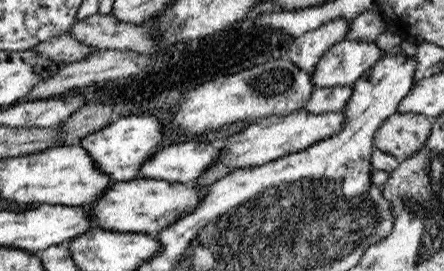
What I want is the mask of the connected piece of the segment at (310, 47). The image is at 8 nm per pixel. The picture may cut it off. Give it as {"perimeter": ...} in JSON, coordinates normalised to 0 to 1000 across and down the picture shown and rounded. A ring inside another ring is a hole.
{"perimeter":[[[748,70],[712,111],[689,118],[660,148],[646,199],[671,255],[698,269],[707,258],[721,207],[730,203],[761,155],[775,151],[784,118],[779,70]]]}

